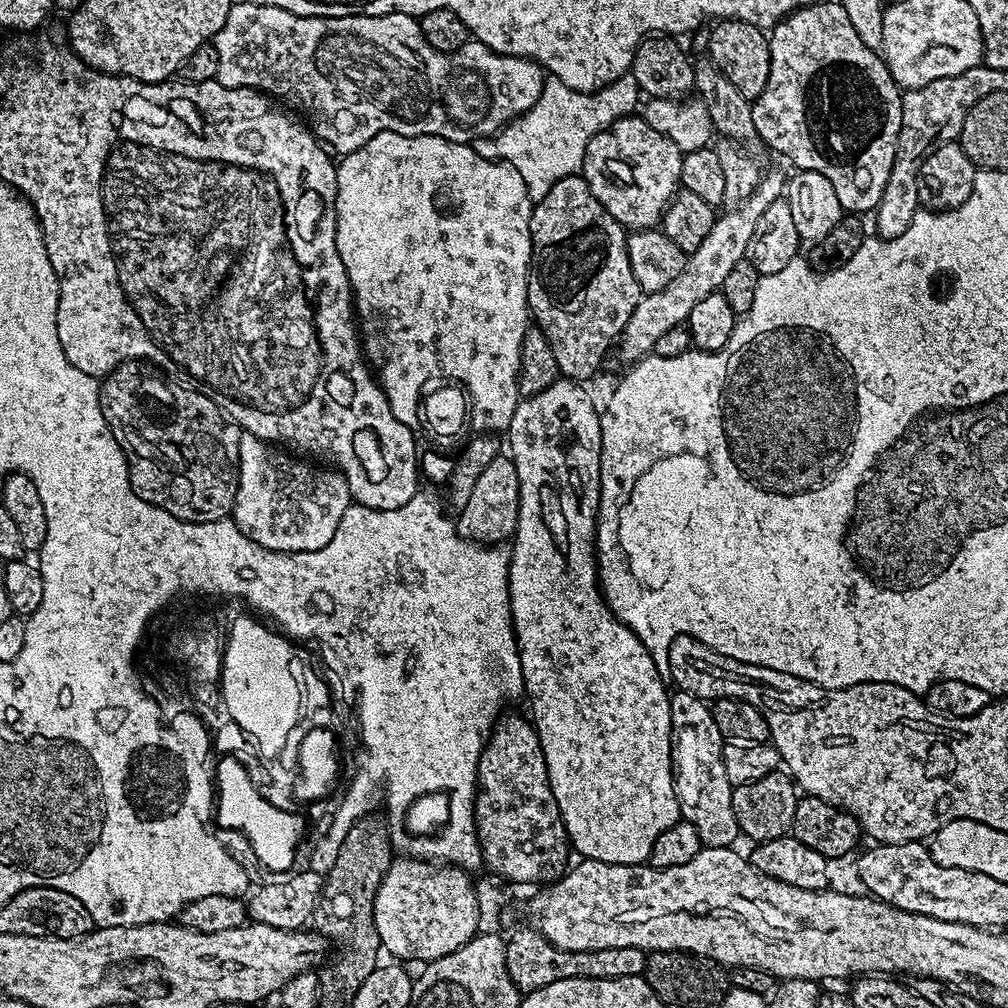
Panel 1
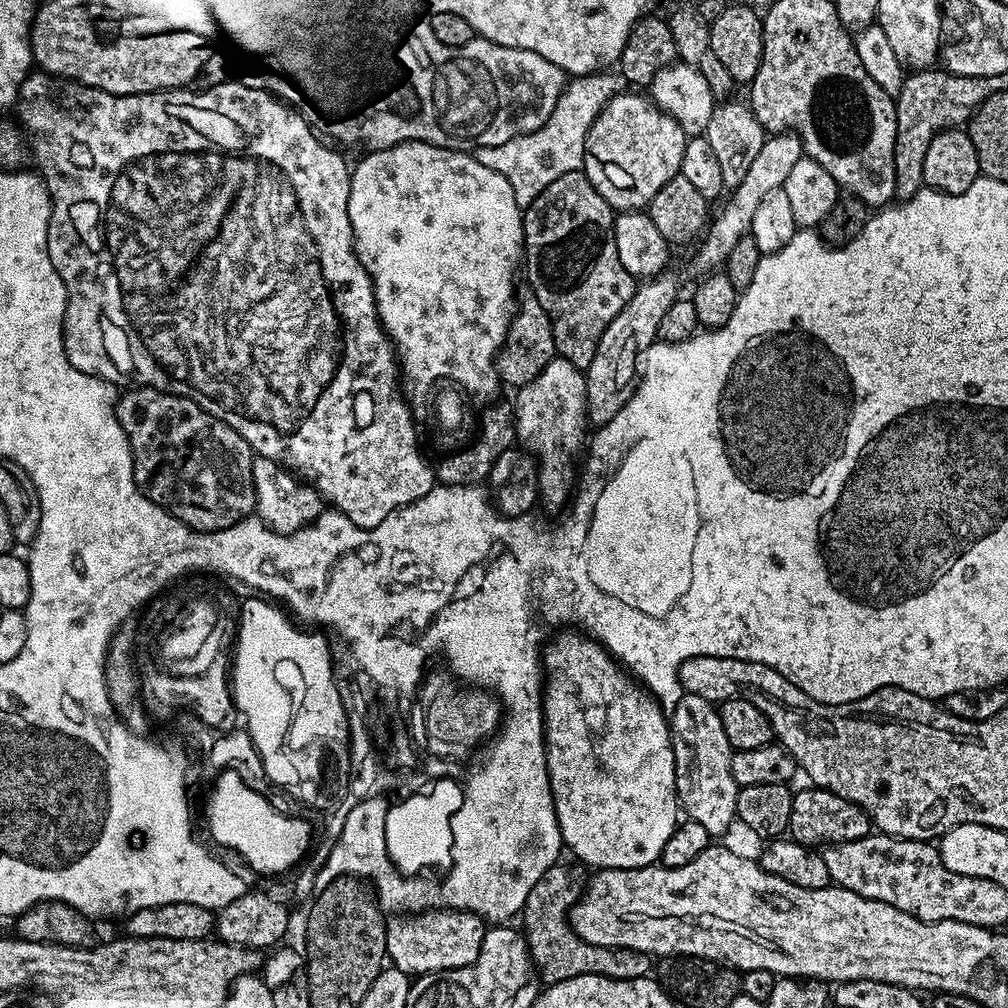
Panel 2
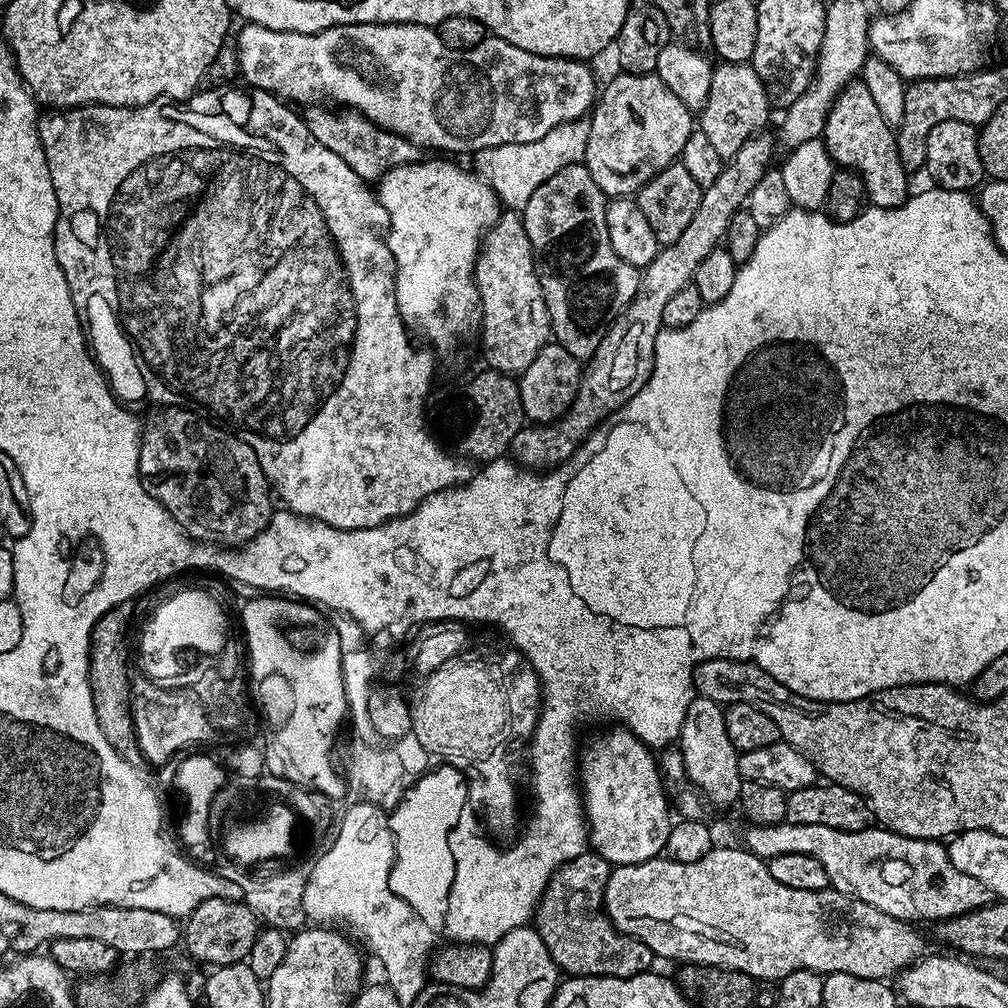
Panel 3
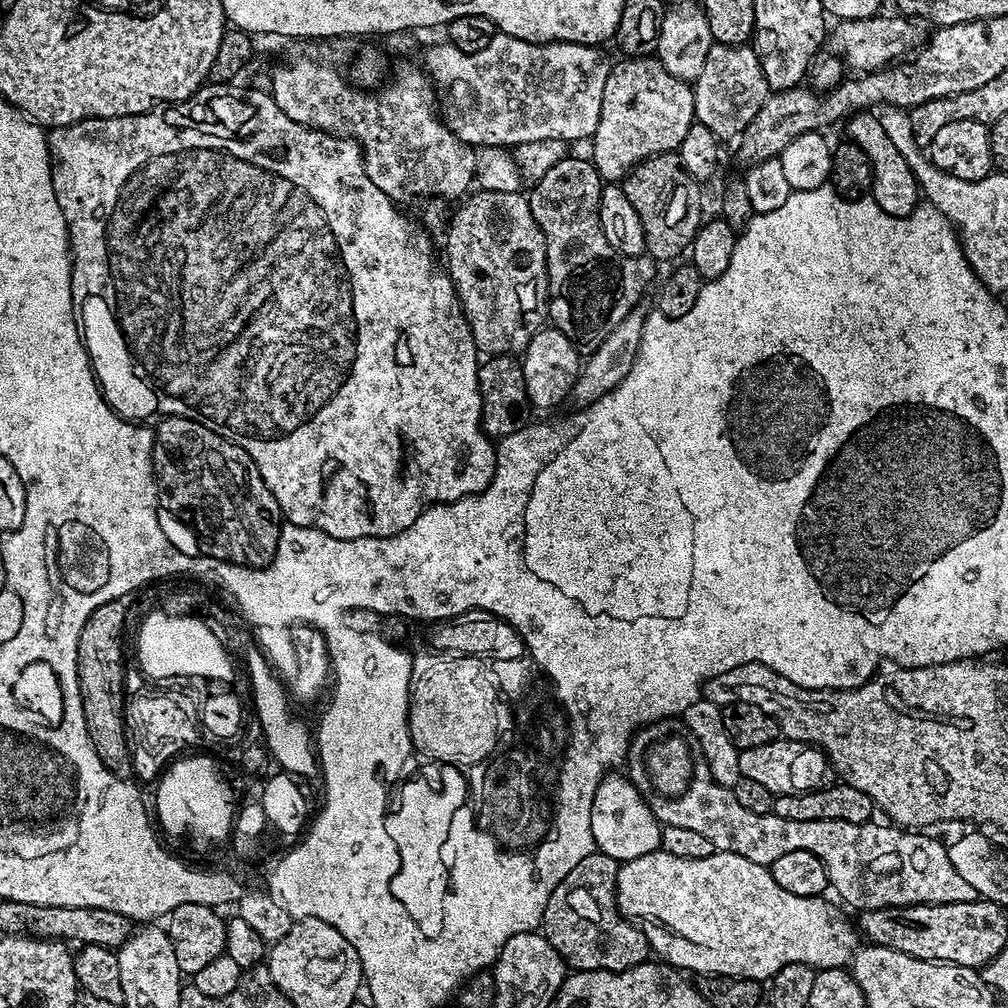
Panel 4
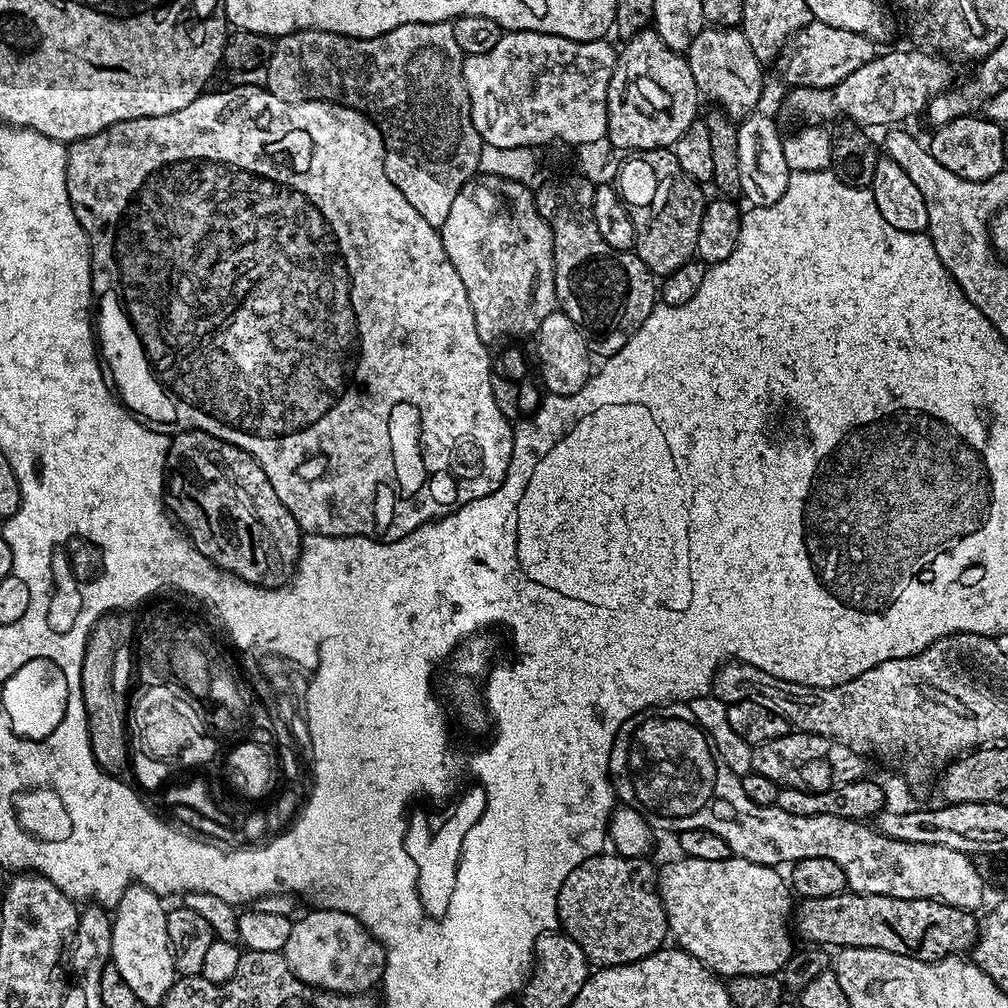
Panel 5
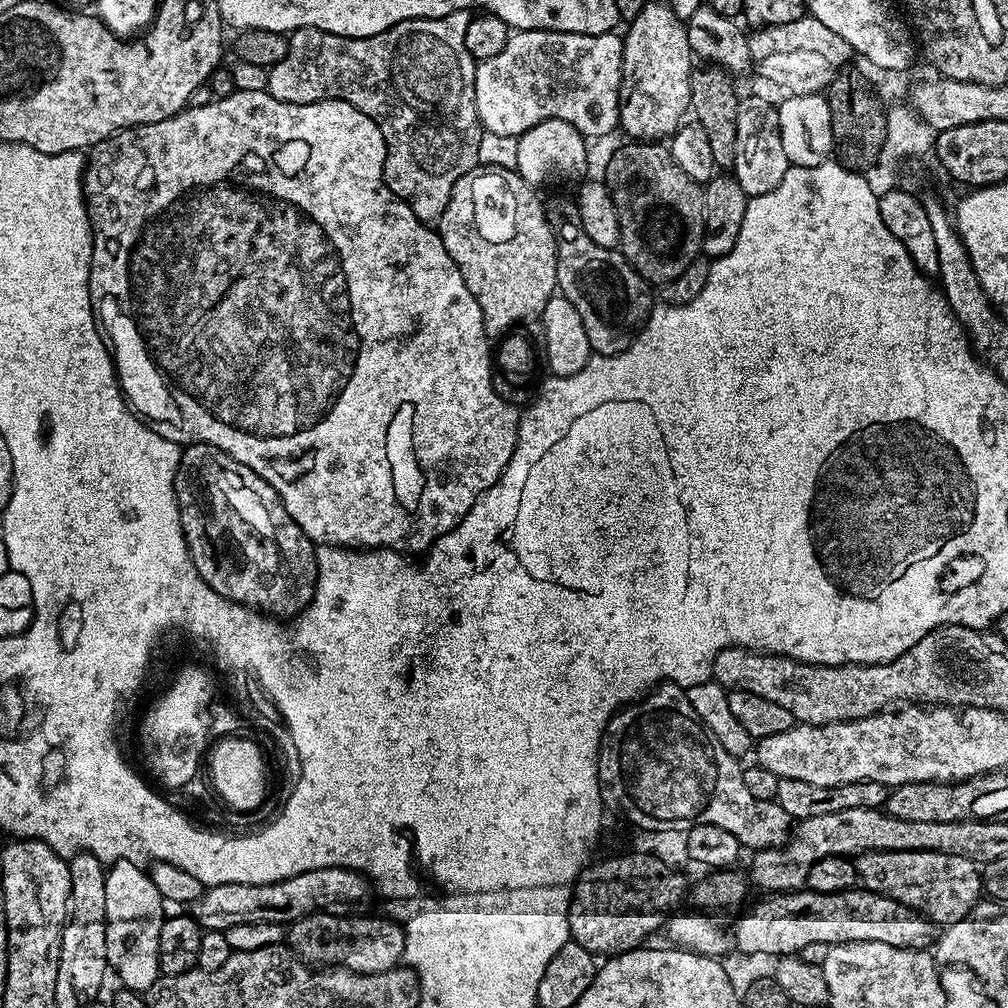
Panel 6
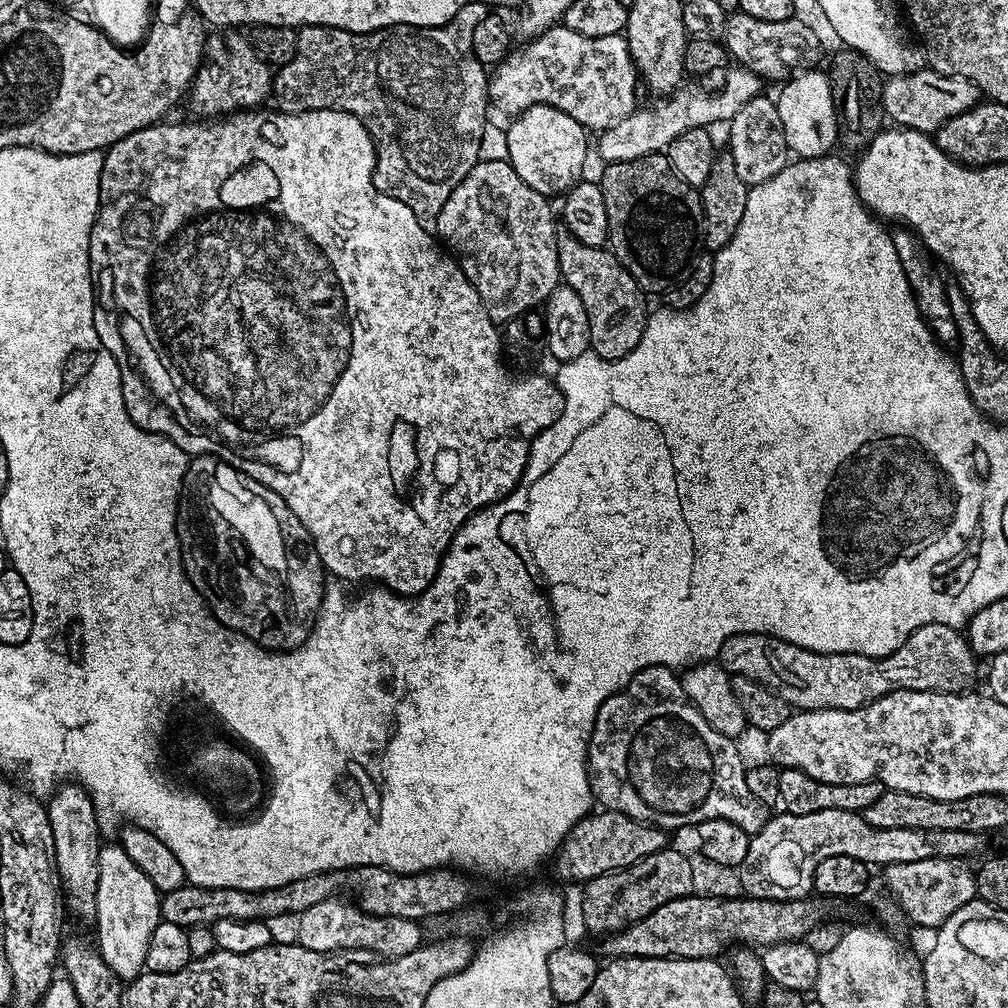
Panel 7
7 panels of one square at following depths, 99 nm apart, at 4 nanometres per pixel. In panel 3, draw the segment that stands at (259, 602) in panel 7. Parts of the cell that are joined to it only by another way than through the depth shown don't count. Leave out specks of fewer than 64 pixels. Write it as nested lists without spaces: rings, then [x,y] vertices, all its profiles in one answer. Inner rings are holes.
[[[164,406],[143,421],[140,480],[197,542],[243,546],[272,521],[274,496],[254,450],[221,425],[187,408]]]

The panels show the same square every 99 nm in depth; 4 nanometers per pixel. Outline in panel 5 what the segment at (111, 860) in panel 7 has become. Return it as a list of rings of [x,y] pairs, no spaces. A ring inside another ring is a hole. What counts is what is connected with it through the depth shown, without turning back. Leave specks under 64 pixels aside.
[[[135,883],[125,890],[124,897],[115,905],[112,916],[111,967],[116,968],[118,974],[122,974],[126,986],[130,986],[134,994],[138,994],[138,998],[145,1006],[163,1005],[164,997],[178,979],[166,930],[168,912],[164,904],[165,901],[155,892]]]

